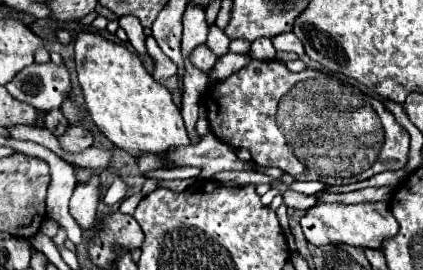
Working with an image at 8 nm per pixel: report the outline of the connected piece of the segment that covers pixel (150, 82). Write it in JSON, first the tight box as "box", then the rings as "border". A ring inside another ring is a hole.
{"box":[74,32,190,156],"border":[[[80,32],[74,46],[78,82],[90,118],[110,142],[130,156],[142,152],[162,154],[172,146],[190,144],[180,108],[172,102],[172,94],[146,72],[136,52],[130,52],[124,44],[106,40],[98,32]]]}

